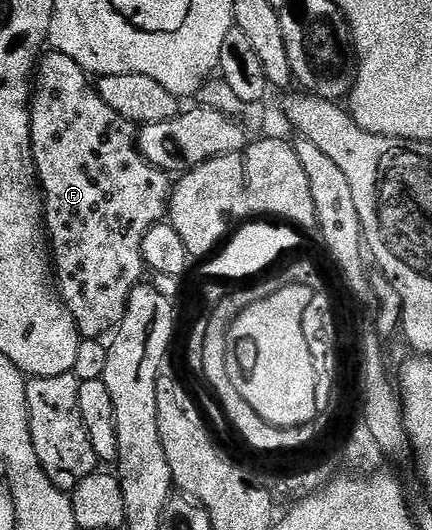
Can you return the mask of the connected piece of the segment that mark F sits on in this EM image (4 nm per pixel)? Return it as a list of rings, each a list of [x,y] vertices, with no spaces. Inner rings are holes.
[[[54,49],[40,58],[33,76],[31,152],[43,192],[45,230],[59,298],[69,309],[82,338],[106,336],[107,330],[118,328],[133,289],[144,282],[145,233],[168,218],[172,176],[145,161],[139,152],[136,124],[109,109],[81,65]]]

